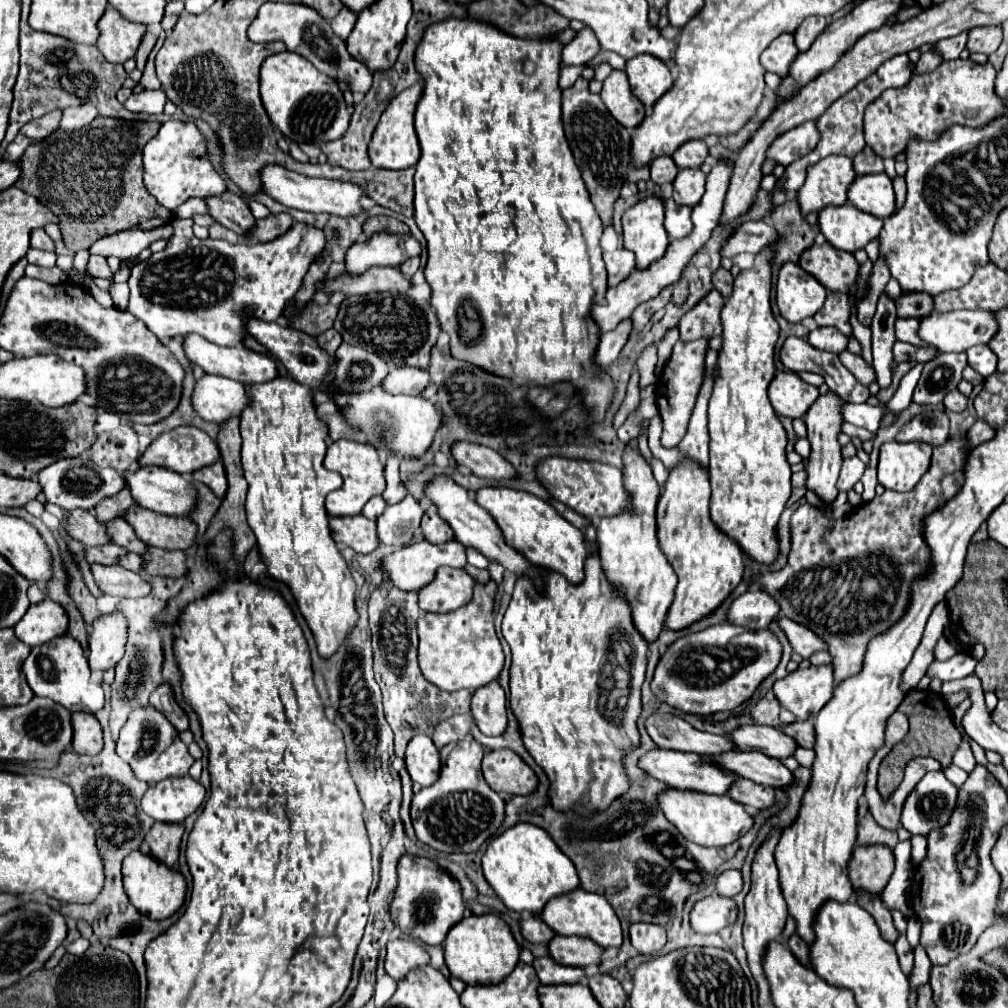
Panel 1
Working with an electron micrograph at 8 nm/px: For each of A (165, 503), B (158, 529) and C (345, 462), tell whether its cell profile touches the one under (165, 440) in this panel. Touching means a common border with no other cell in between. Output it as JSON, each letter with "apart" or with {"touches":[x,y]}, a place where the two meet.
{"A":{"touches":[165,468]},"B":"apart","C":"apart"}

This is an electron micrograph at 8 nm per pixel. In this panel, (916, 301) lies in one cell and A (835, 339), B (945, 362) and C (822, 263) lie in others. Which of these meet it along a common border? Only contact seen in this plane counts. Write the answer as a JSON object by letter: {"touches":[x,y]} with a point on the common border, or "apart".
{"A":"apart","B":"apart","C":"apart"}

